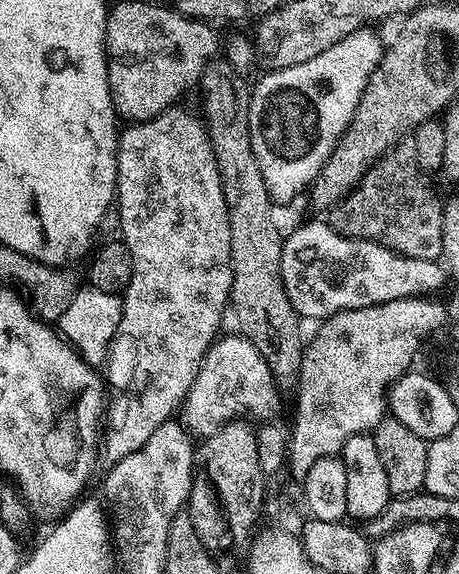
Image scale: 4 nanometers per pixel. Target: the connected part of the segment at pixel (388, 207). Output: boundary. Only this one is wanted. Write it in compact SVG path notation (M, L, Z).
M386 154L367 167L358 184L334 205L329 223L341 236L371 240L408 258L437 261L443 255L443 201L438 201L413 159L401 160L394 155Z

